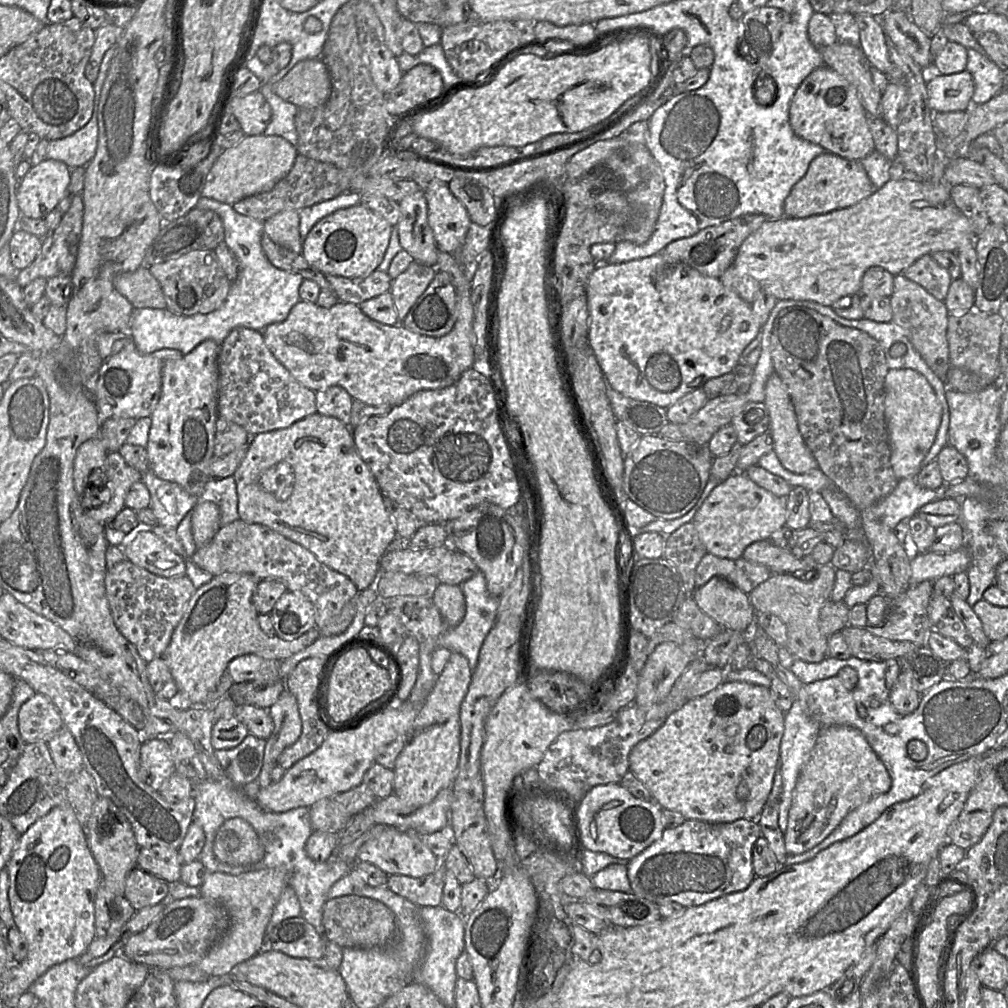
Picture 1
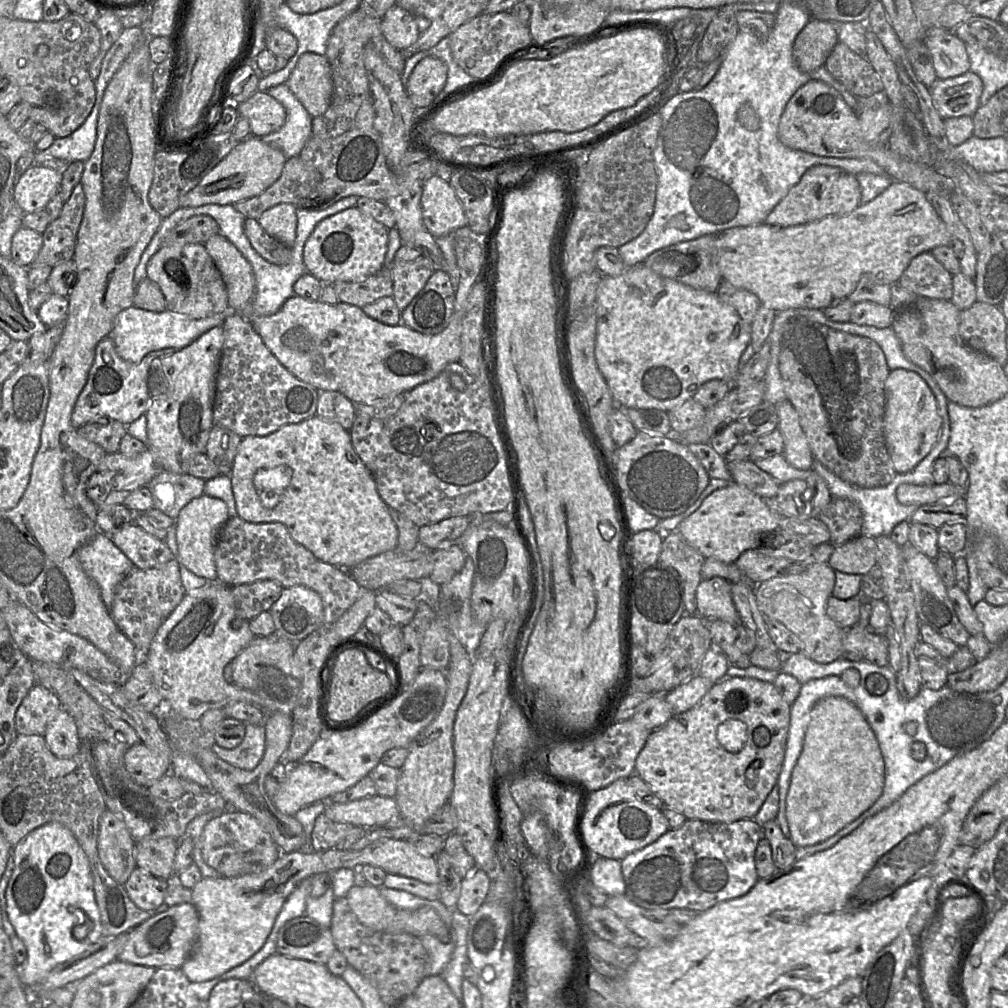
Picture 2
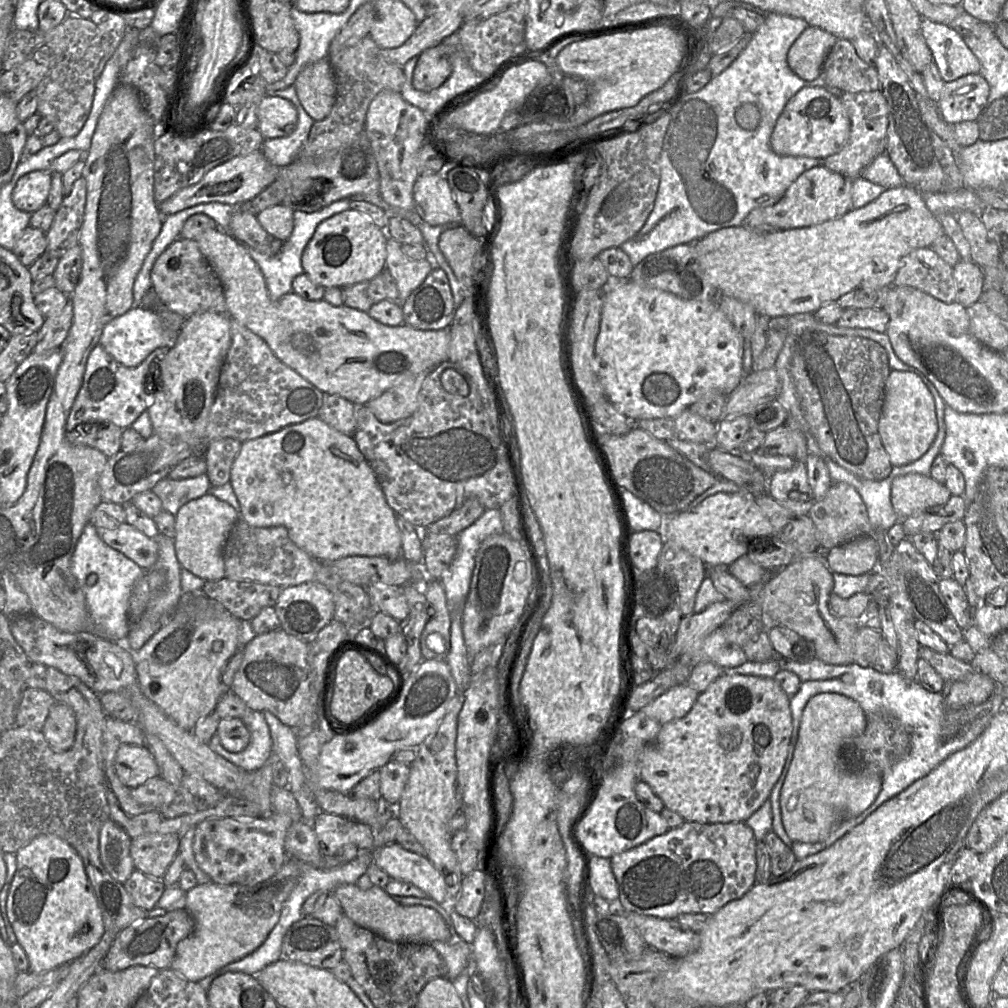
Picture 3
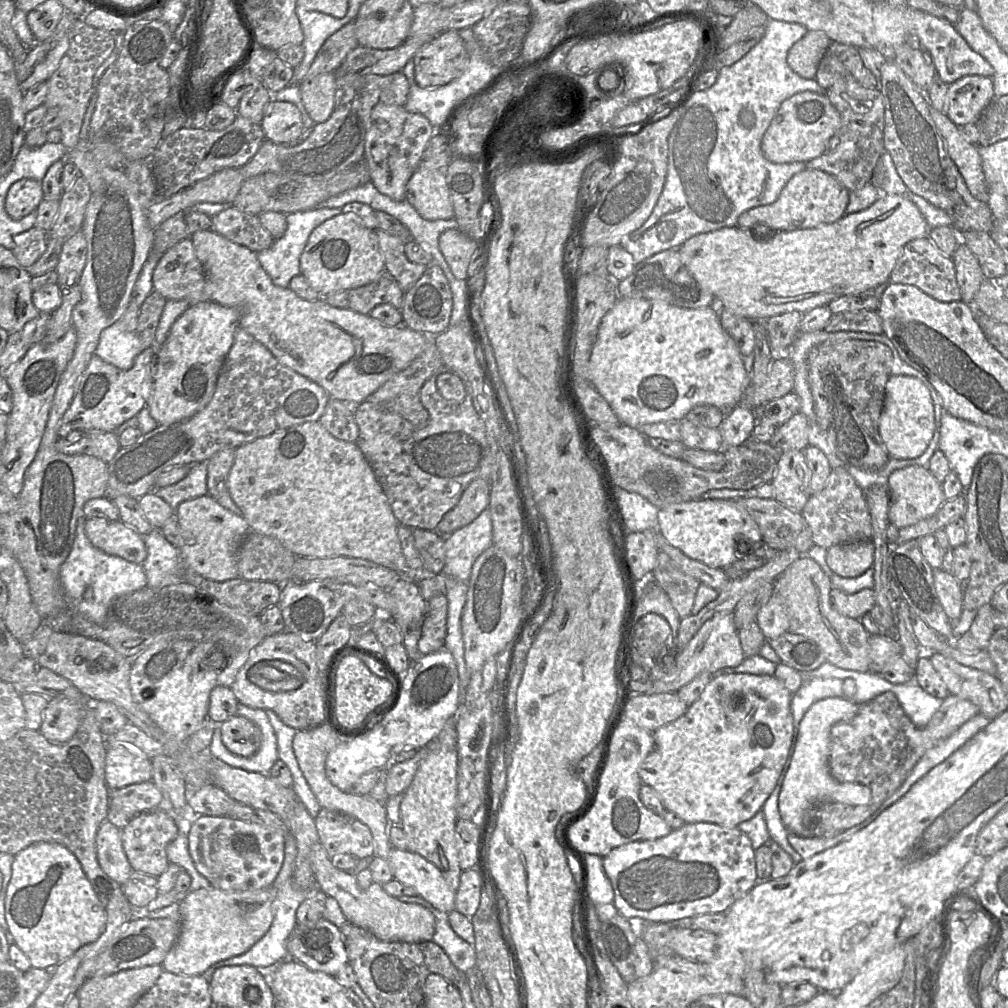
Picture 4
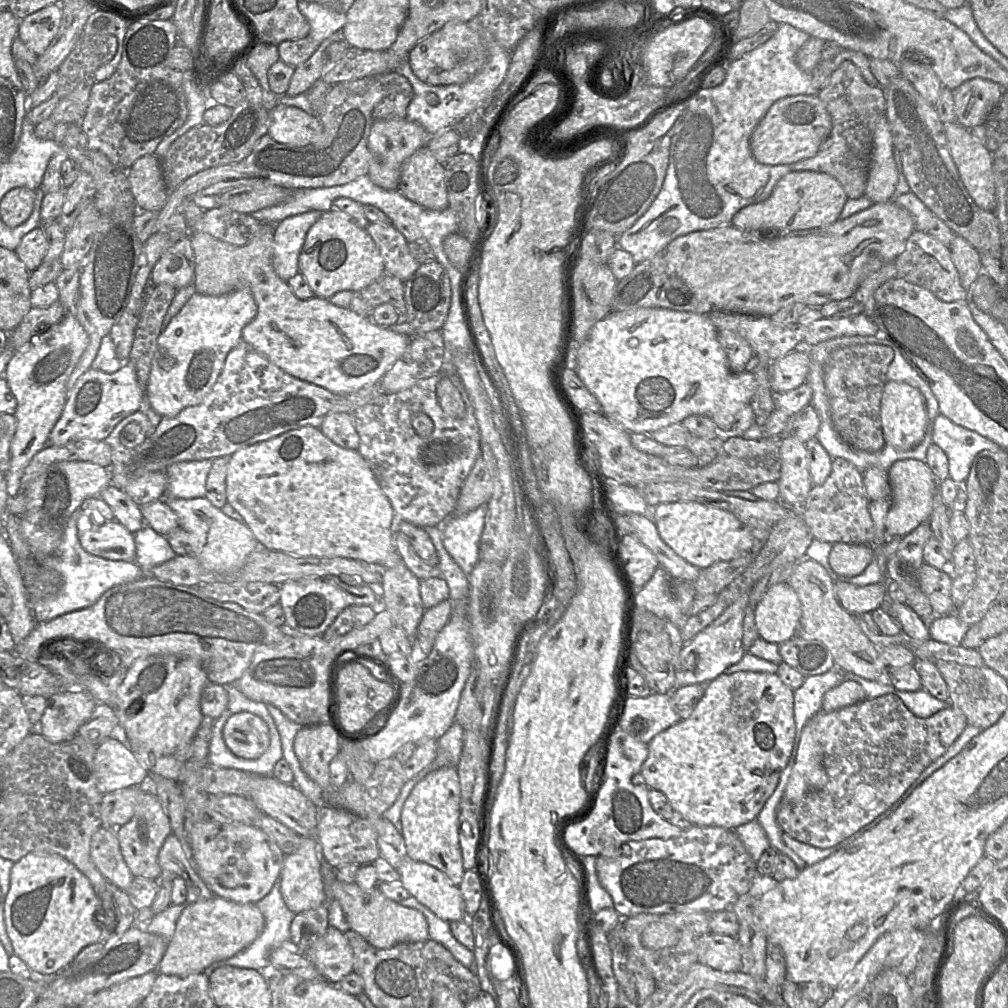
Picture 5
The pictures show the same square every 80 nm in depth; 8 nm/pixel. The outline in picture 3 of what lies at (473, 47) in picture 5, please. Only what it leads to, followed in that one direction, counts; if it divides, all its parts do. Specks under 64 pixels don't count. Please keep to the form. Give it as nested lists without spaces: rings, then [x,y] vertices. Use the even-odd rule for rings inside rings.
[[[443,43],[423,51],[416,64],[412,85],[416,90],[430,92],[439,88],[453,71],[453,48]]]

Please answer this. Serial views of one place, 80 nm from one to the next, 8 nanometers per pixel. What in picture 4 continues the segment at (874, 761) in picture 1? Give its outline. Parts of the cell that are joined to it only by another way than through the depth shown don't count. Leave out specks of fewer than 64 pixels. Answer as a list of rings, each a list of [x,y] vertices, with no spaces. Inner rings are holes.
[[[829,697],[813,703],[804,714],[790,768],[785,776],[778,797],[779,812],[783,824],[790,833],[810,837],[809,816],[811,809],[820,802],[840,802],[860,806],[867,805],[872,796],[871,789],[861,783],[841,783],[834,779],[829,769],[830,730],[841,721],[852,719],[859,705],[846,697]]]

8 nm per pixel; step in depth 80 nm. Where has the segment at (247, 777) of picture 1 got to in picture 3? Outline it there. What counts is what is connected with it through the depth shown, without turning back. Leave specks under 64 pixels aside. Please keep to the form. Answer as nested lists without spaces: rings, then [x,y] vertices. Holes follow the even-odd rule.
[[[248,709],[243,717],[250,733],[250,742],[241,752],[232,753],[223,748],[217,733],[208,743],[209,748],[223,759],[240,767],[245,771],[255,771],[261,768],[273,755],[273,744],[264,713]]]

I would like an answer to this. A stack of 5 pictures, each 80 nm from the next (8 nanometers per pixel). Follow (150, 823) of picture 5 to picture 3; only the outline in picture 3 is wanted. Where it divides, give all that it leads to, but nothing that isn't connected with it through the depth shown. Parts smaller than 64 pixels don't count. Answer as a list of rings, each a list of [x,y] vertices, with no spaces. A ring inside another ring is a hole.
[[[148,833],[131,839],[130,855],[135,870],[163,878],[178,853],[179,841],[179,835],[174,833]]]

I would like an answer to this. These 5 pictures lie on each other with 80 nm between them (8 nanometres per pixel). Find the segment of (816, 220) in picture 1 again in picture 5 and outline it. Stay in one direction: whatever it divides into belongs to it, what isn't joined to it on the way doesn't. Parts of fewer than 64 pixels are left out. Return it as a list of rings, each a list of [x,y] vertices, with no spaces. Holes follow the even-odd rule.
[[[890,200],[888,202],[875,203],[868,209],[855,213],[844,220],[837,220],[825,227],[786,233],[783,237],[774,240],[758,239],[749,232],[740,230],[732,225],[722,225],[710,230],[695,231],[675,238],[664,249],[663,255],[670,270],[681,278],[699,298],[709,302],[715,309],[725,312],[771,316],[779,309],[796,302],[802,302],[808,307],[820,308],[831,301],[852,297],[866,276],[877,271],[884,263],[895,262],[896,258],[903,252],[906,241],[914,230],[916,229],[911,213],[893,200]]]

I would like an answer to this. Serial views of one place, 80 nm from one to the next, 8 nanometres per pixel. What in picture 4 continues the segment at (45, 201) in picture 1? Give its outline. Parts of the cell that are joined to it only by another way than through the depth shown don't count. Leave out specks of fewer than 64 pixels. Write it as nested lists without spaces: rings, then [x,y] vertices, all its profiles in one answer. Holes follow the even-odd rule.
[[[22,178],[13,183],[5,198],[5,211],[14,220],[20,220],[37,210],[43,200],[41,181]]]

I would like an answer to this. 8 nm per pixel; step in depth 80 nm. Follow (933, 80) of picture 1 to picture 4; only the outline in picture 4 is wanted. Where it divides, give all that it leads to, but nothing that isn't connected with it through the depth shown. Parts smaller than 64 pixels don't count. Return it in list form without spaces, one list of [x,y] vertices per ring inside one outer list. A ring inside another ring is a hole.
[[[967,75],[948,85],[946,116],[957,126],[976,123],[994,99],[991,77]]]

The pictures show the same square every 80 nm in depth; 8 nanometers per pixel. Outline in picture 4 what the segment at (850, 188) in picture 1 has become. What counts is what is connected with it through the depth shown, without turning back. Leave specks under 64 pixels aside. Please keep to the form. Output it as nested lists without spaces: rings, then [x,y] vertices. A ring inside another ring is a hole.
[[[804,169],[786,183],[775,202],[744,211],[737,220],[740,228],[766,224],[778,231],[794,231],[830,224],[846,213],[850,192],[832,175],[816,169]]]

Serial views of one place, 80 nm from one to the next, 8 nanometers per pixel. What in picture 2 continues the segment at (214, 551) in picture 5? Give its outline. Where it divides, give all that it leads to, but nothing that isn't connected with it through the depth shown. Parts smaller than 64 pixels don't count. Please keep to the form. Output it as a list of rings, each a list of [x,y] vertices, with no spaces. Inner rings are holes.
[[[203,494],[191,500],[175,520],[178,562],[209,582],[217,581],[214,548],[218,533],[229,519],[228,507],[221,499]]]

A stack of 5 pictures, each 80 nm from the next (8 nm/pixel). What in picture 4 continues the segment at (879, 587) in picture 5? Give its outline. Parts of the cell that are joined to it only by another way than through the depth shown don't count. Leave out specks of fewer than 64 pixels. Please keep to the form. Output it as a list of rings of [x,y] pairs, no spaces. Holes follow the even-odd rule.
[[[837,588],[831,590],[834,608],[843,616],[860,620],[877,604],[874,589],[863,589],[847,594]]]

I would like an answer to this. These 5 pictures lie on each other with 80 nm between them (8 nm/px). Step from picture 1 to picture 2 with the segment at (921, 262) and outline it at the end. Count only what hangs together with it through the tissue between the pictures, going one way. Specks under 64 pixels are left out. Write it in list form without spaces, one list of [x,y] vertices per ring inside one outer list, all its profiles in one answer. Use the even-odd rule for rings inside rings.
[[[931,252],[915,256],[897,283],[919,297],[950,300],[953,275],[935,259]]]

